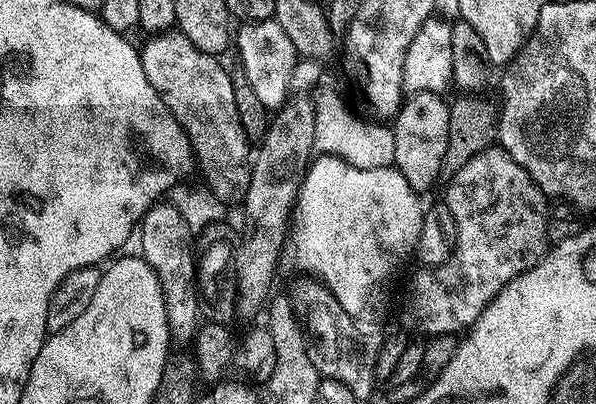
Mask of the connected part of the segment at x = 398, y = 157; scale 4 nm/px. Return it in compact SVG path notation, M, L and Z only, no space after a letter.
M414 93L406 96L401 102L401 110L391 121L395 137L393 165L419 195L425 195L445 169L450 102L443 100L445 99L437 93Z

